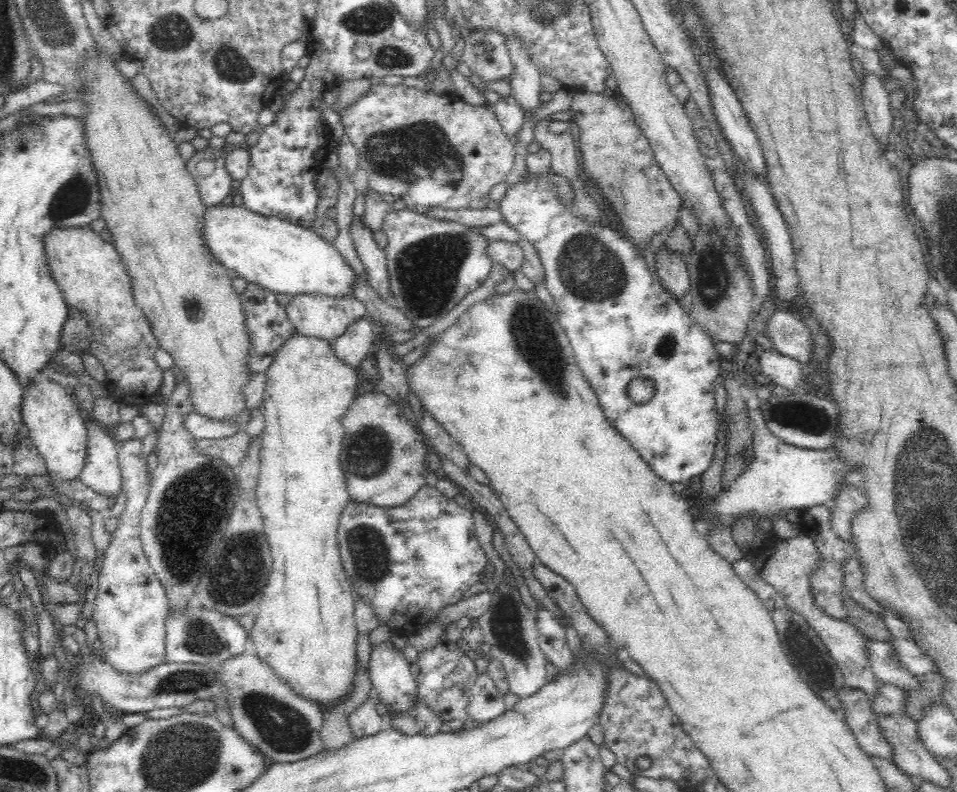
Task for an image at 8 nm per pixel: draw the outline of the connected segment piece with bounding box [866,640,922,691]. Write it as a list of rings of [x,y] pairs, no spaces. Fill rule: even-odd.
[[[868,640],[868,659],[872,663],[874,673],[882,683],[891,684],[904,690],[920,690],[922,681],[904,665],[900,663],[896,655],[896,647],[890,642],[878,642],[877,640]]]

